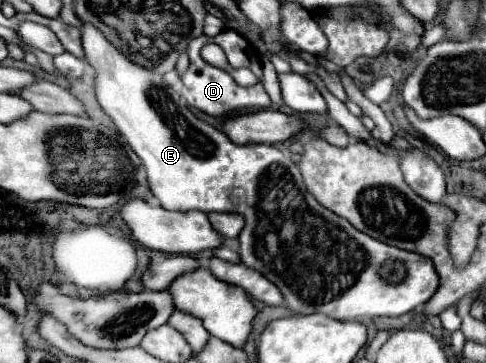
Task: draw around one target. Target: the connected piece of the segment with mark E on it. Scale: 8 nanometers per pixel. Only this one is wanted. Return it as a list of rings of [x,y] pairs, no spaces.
[[[83,22],[81,24],[81,44],[85,50],[85,62],[95,70],[95,92],[97,92],[97,100],[101,104],[101,108],[105,110],[105,114],[111,116],[111,120],[115,122],[117,130],[125,136],[127,144],[133,148],[133,152],[141,158],[145,170],[147,170],[147,180],[151,186],[151,192],[157,196],[157,200],[161,202],[163,208],[167,210],[177,210],[177,212],[189,212],[191,208],[205,208],[207,212],[239,212],[245,216],[245,228],[239,234],[239,244],[241,244],[241,260],[245,266],[259,270],[265,278],[269,278],[283,294],[287,306],[295,312],[295,314],[327,314],[335,320],[371,320],[377,316],[401,316],[407,314],[411,310],[415,310],[417,306],[423,306],[435,292],[439,286],[439,274],[433,266],[433,262],[429,262],[429,258],[415,254],[415,252],[407,252],[395,246],[389,246],[385,242],[379,242],[375,238],[369,238],[367,234],[359,232],[357,228],[353,228],[345,218],[329,212],[325,206],[321,206],[311,194],[307,194],[307,188],[303,184],[299,166],[287,158],[279,148],[275,146],[267,146],[267,144],[245,144],[245,146],[237,146],[233,144],[221,130],[209,126],[207,122],[199,120],[189,108],[187,102],[179,96],[179,92],[175,92],[171,86],[165,84],[161,74],[153,74],[153,70],[145,70],[143,66],[137,66],[133,62],[129,62],[111,42],[107,42],[107,38],[91,24],[91,22]]]

